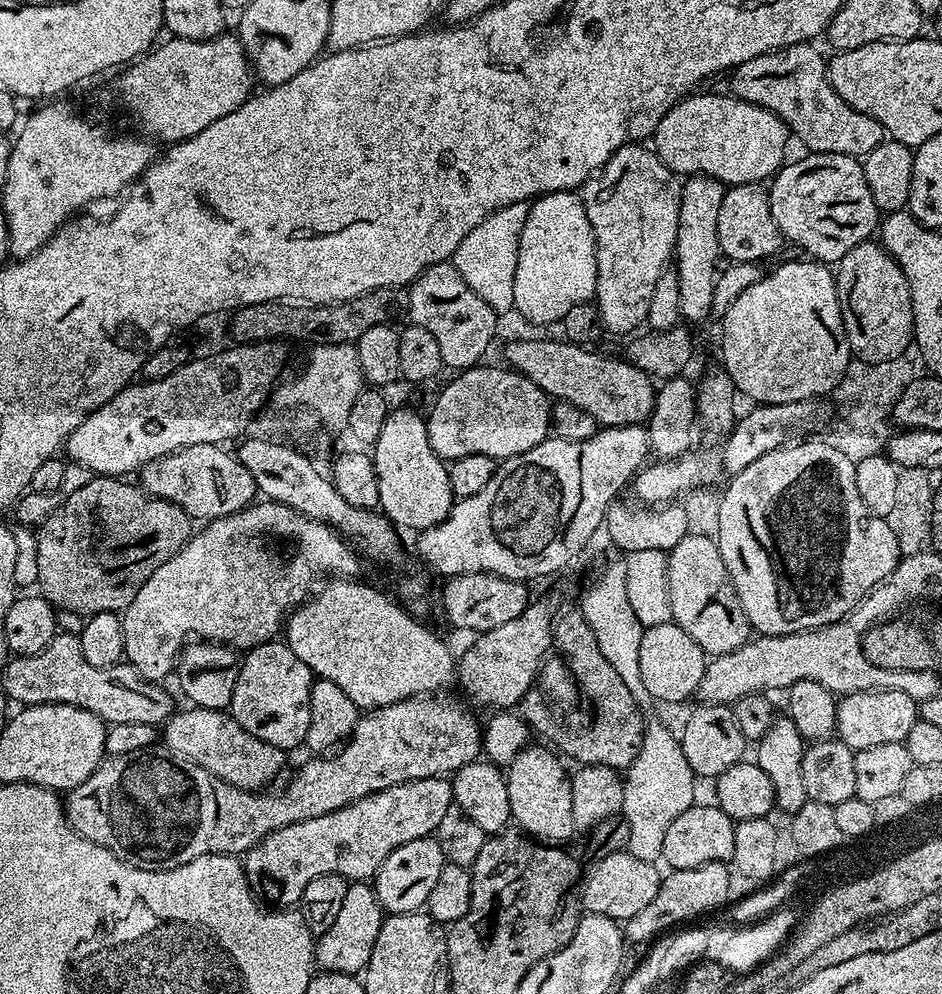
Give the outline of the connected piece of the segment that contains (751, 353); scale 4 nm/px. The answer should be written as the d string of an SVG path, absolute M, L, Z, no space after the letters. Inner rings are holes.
M811 258L800 259L804 260L792 260L789 264L784 264L781 268L774 269L773 272L769 271L761 280L754 282L754 286L742 290L742 294L738 294L738 298L734 298L734 306L730 306L730 310L726 310L726 314L722 318L722 324L724 324L724 333L720 336L720 352L724 355L722 367L724 371L730 374L737 393L741 397L749 396L750 399L756 400L752 402L757 405L785 404L786 402L802 402L803 400L827 397L839 386L840 379L846 374L847 364L850 359L850 349L844 323L842 322L842 314L840 313L840 303L836 293L836 278L833 269L827 263L817 262Z

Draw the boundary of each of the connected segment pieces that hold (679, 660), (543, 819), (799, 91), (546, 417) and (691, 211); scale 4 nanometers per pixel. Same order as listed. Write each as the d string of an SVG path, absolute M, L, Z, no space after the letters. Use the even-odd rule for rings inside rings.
M669 622L645 627L638 658L642 669L642 682L646 682L646 690L653 701L665 700L668 704L680 704L683 700L693 699L696 696L706 667L706 654L702 650L702 646L698 646L698 642L694 642L694 638L690 638L690 634L686 634L686 630L682 630L682 626Z
M540 747L544 748L523 748L512 759L512 763L507 765L506 779L512 820L520 823L517 825L527 835L541 842L568 842L564 840L570 839L572 831L578 828L574 818L570 772L564 769L565 761L551 747Z
M812 42L788 44L785 48L775 48L773 52L758 54L758 58L750 58L750 62L742 62L737 68L731 69L731 95L773 112L786 125L789 133L795 139L797 136L808 147L805 149L809 153L833 152L834 154L863 158L868 155L870 150L874 150L874 146L878 146L886 138L884 127L874 118L854 110L854 106L842 102L842 98L838 98L838 94L828 81L828 65L825 57L820 57L816 46Z
M477 366L475 368L463 369L440 393L436 396L436 401L432 404L432 413L427 413L426 423L428 425L428 437L430 438L430 446L434 450L434 454L438 454L440 459L445 462L451 462L458 458L466 458L474 454L482 454L490 457L491 460L503 462L509 460L511 456L521 456L526 454L526 450L534 450L534 446L541 444L543 440L549 439L548 424L553 423L552 404L550 398L538 386L534 386L534 382L530 382L530 378L526 378L520 372L517 372L507 366L501 368L484 368L485 366Z
M689 176L681 185L678 234L673 252L674 267L679 278L679 306L680 315L687 321L700 322L712 313L716 277L718 275L718 258L721 257L720 243L718 242L719 207L726 191L725 185L709 176Z

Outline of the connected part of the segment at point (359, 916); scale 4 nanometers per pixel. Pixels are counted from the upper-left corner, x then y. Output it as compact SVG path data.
M349 883L346 898L334 917L334 926L330 926L330 930L326 930L315 941L315 967L325 972L363 973L364 967L370 962L370 954L374 951L374 942L378 942L378 930L384 924L385 915L371 883Z

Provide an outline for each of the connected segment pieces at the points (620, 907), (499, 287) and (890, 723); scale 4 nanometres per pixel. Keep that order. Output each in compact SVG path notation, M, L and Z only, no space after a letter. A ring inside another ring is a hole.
M625 850L601 856L593 864L596 865L587 869L580 890L580 902L585 913L602 914L611 920L623 922L634 918L634 914L639 914L654 899L654 894L658 894L662 872L656 869L653 861L643 860Z
M523 200L492 212L466 234L452 259L455 268L462 274L471 290L502 316L515 309L514 274L517 273L518 245L530 208L531 201Z
M873 688L871 691L841 695L836 705L835 735L848 748L861 752L866 746L882 746L882 742L904 743L910 726L918 718L918 702L902 690Z

